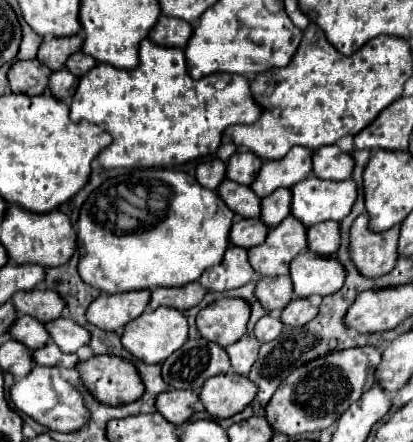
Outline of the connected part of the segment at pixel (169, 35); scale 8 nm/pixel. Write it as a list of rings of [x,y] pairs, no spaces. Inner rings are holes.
[[[161,16],[155,24],[155,28],[151,30],[149,38],[161,46],[185,48],[187,40],[191,38],[191,24],[187,24],[185,20],[179,20],[179,18]]]

